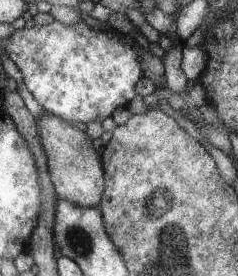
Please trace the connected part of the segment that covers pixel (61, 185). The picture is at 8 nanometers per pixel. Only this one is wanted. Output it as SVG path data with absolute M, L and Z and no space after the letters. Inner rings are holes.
M47 111L41 119L36 120L36 124L57 198L73 201L81 207L98 207L107 187L107 177L103 177L101 157L93 149L89 137L83 131L77 131L71 122Z

